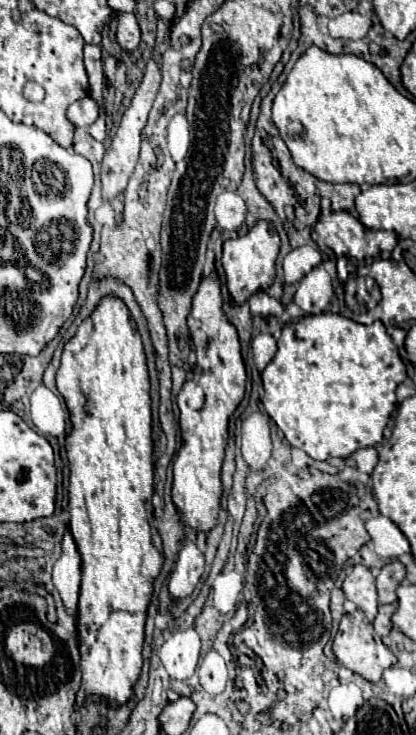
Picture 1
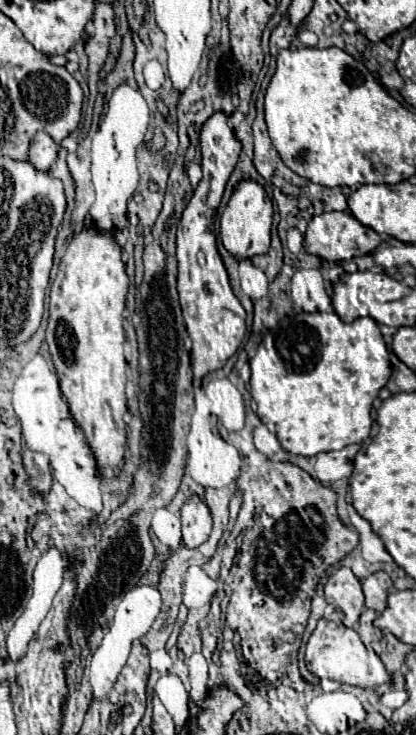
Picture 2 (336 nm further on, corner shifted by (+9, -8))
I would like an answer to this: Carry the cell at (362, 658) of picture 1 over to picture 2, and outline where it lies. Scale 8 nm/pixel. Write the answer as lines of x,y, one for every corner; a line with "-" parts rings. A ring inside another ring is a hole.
335,611
329,617
319,619
317,629
313,631
309,643
307,643
307,651
305,651
305,663
307,669
317,675
317,677
327,677
339,683
349,683
355,687
373,687
373,675
369,671
369,655
365,645
361,643
359,635
343,625
343,613

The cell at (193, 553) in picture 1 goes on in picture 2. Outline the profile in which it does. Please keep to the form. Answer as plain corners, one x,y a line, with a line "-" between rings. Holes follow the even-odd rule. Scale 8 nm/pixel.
191,497
181,509
181,525
183,525
181,543
187,549
195,549
201,543
205,543
205,539
211,533
211,513
205,501
201,501
199,497

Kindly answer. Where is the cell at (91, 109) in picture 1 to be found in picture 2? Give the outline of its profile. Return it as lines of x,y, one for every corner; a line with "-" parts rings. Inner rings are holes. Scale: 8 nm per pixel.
37,131
37,135
31,139
29,147
29,163
33,163
39,171
49,171
49,167
57,161
59,145
51,139
51,135
45,135
45,131

